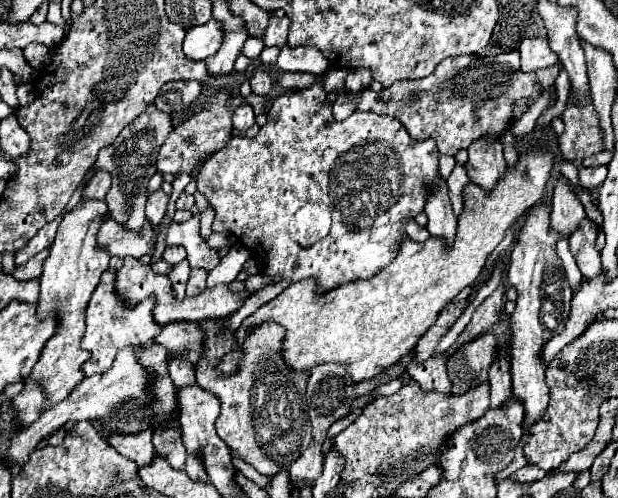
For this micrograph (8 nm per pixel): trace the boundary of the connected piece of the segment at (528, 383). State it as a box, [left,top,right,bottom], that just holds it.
[496,206,571,482]

